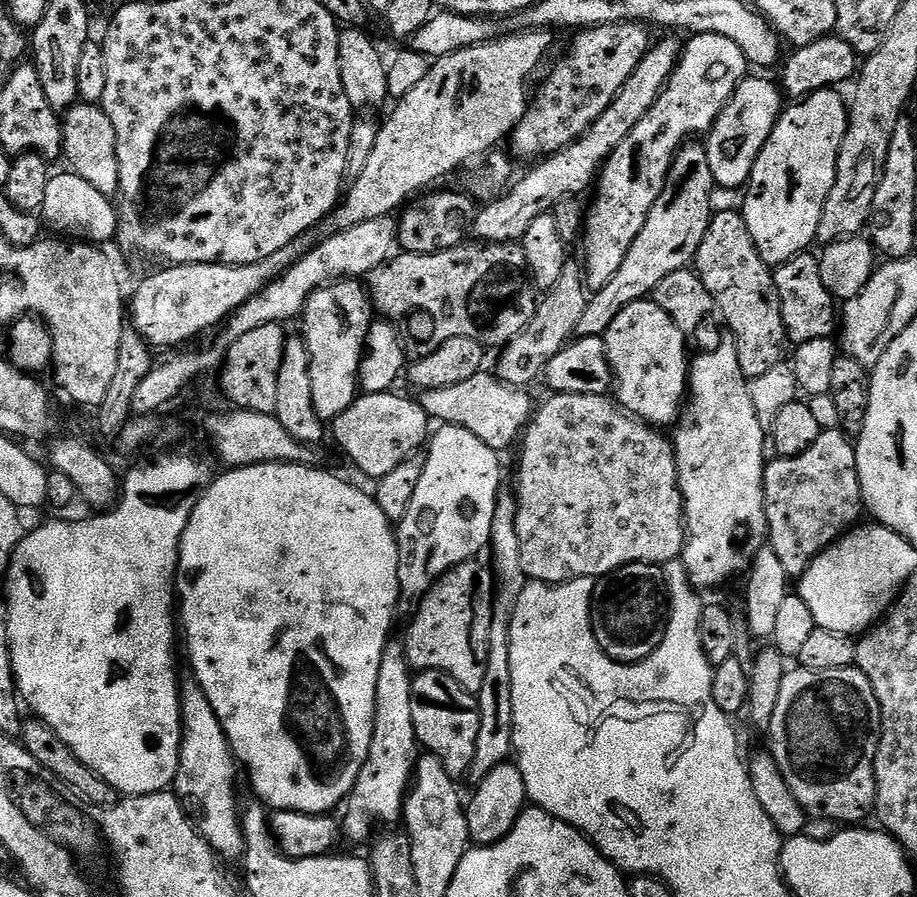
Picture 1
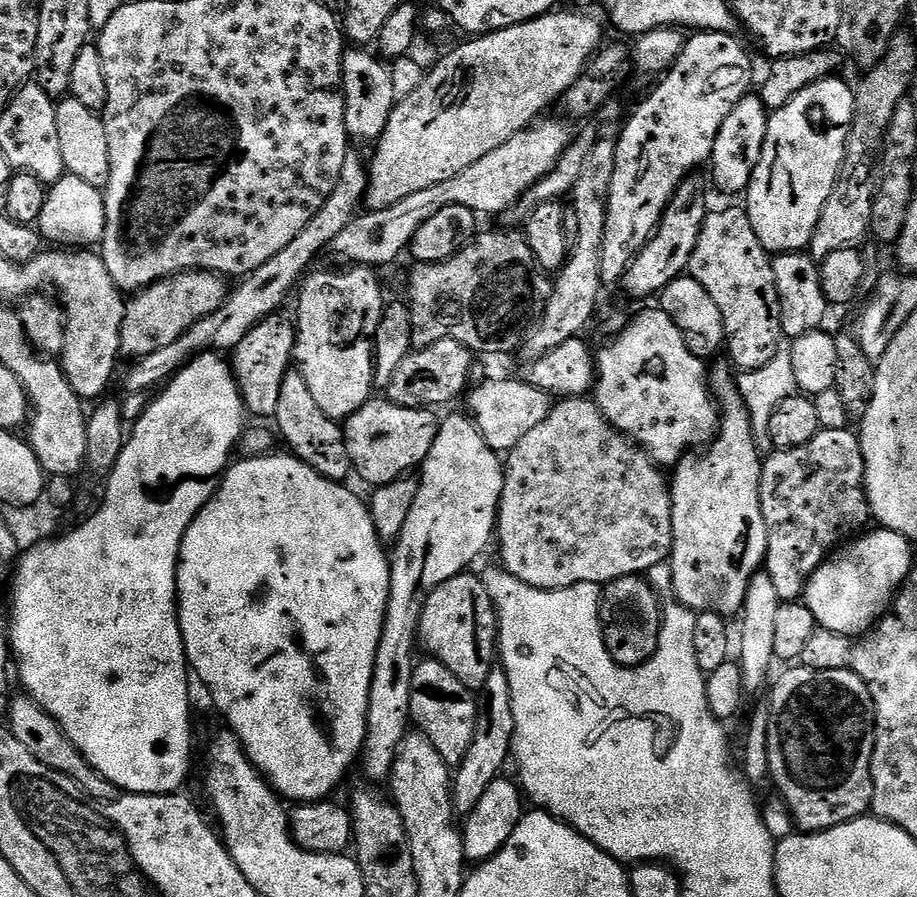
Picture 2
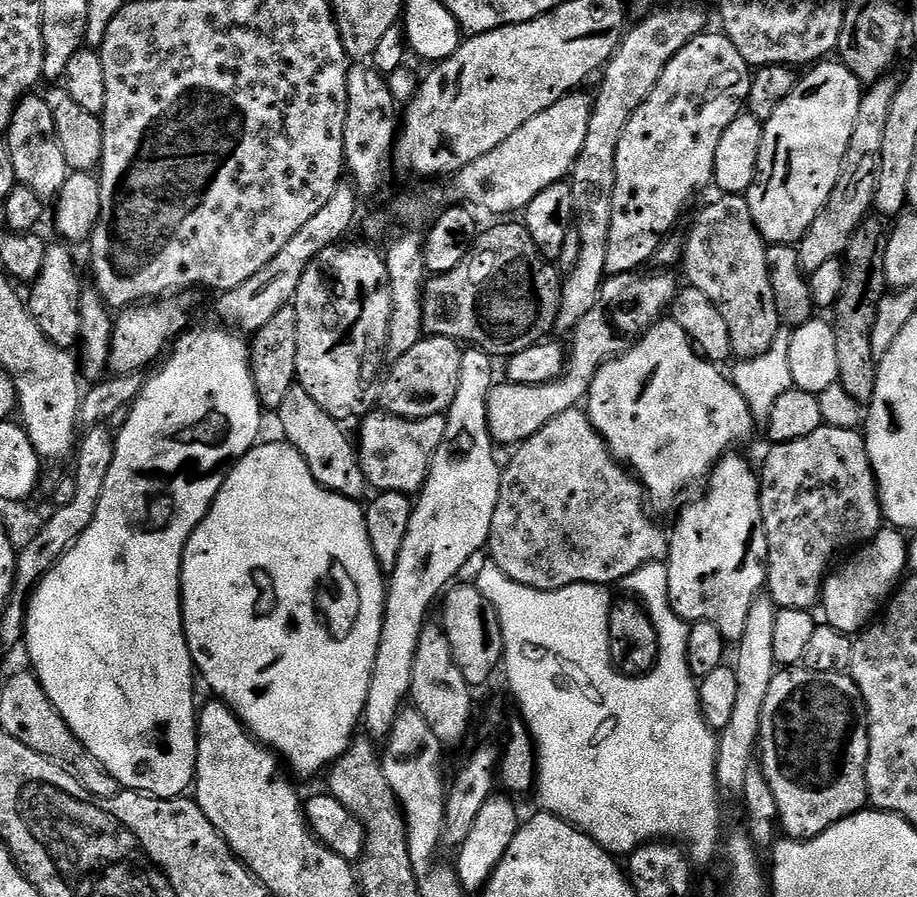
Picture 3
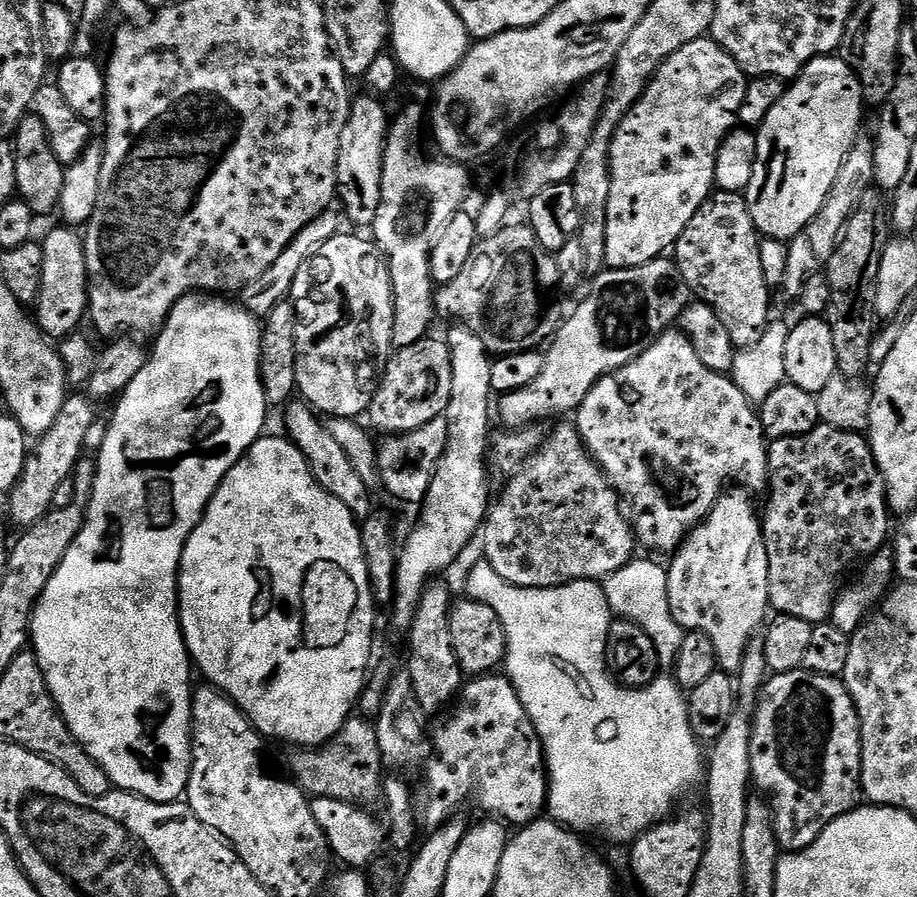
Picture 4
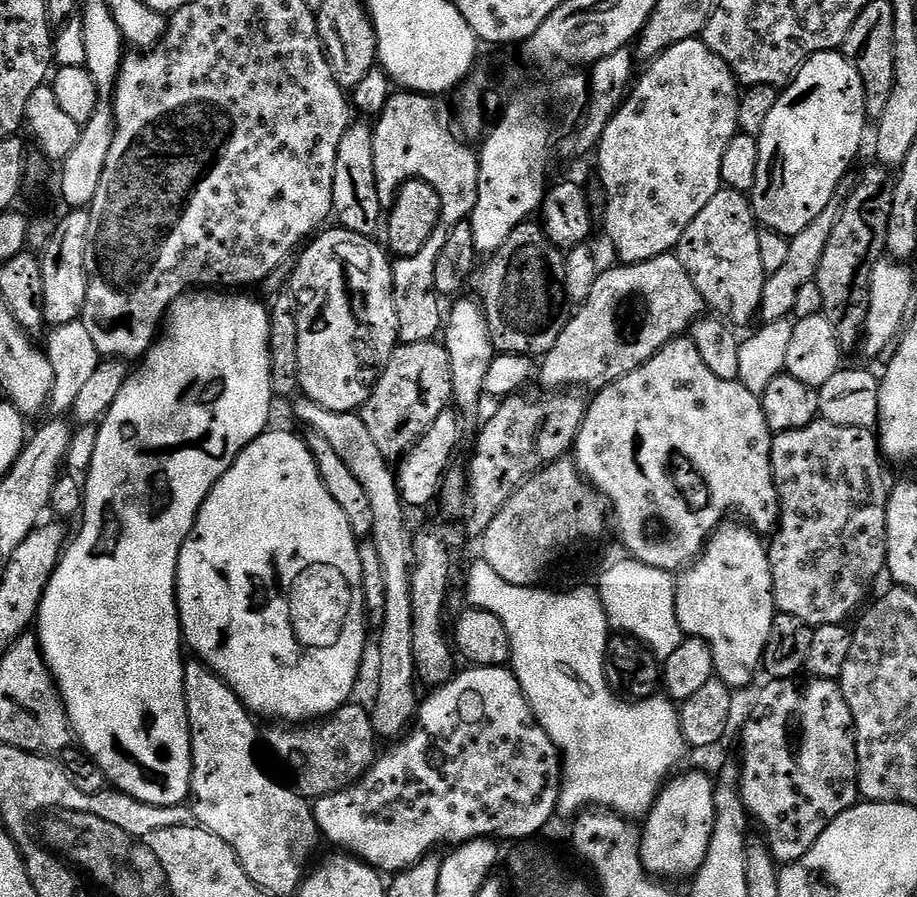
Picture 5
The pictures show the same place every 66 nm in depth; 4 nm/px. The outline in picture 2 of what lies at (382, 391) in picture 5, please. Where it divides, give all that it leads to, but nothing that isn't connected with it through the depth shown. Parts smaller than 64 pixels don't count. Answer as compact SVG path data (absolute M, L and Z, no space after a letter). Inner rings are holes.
M443 340L425 348L417 348L409 352L398 370L394 370L394 378L386 389L387 399L407 408L435 409L436 404L448 404L460 395L465 395L469 387L468 375L472 372L472 360L473 352L457 340Z

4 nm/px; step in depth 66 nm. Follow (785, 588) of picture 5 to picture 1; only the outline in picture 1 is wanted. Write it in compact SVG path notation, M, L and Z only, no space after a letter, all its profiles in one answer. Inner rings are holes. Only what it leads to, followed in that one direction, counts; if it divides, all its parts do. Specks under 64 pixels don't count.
M829 428L821 431L818 442L814 442L814 446L810 446L810 450L802 450L802 454L798 454L797 456L781 456L772 463L765 463L764 505L766 506L766 522L768 523L767 543L774 550L774 554L778 554L778 558L781 559L782 566L785 567L788 577L799 578L820 552L824 552L826 549L833 547L840 537L861 523L860 512L862 516L865 507L864 499L862 498L862 486L858 478L858 462L856 461L856 446L853 437L849 436L847 432L840 428Z

